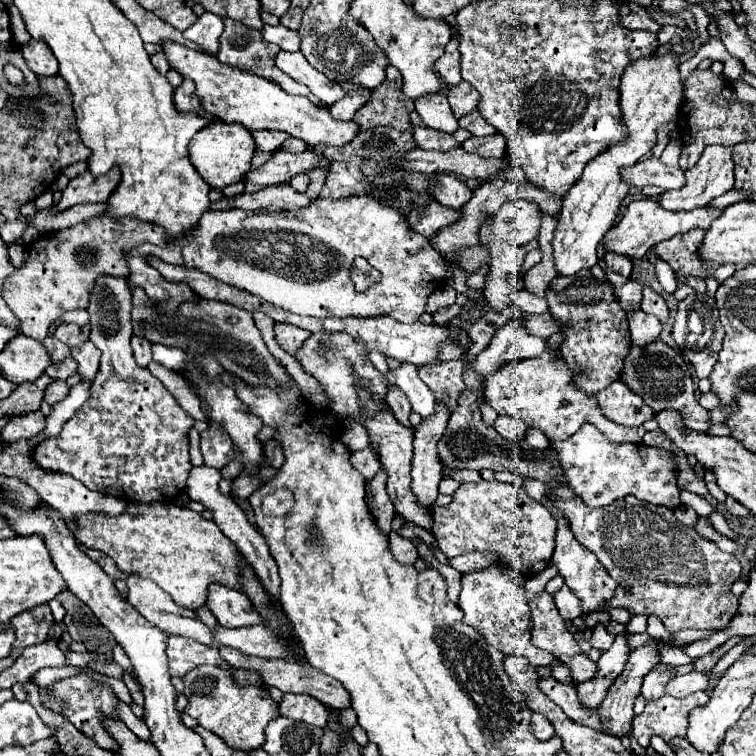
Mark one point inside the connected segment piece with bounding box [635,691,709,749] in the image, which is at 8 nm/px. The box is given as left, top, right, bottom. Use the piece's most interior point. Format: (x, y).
(672, 721)

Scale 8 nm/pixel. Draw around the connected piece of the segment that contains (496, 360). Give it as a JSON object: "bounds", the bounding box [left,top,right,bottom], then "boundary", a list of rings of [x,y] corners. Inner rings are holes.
{"bounds":[469,315,545,379],"boundary":[[[519,315],[509,319],[501,329],[497,329],[487,349],[481,351],[469,367],[473,367],[485,379],[487,375],[501,369],[501,365],[507,361],[529,359],[541,355],[543,351],[545,339],[531,335],[523,325],[523,317]]]}

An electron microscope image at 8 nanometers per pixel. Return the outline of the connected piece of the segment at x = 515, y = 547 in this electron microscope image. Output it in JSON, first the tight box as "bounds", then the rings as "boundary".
{"bounds":[433,481,557,576],"boundary":[[[499,481],[463,483],[455,491],[453,501],[447,507],[433,509],[433,535],[435,539],[439,535],[437,545],[445,553],[445,557],[457,557],[471,551],[493,551],[499,556],[500,563],[515,564],[517,571],[529,576],[544,570],[551,561],[551,553],[555,549],[555,531],[557,521],[553,519],[553,515],[541,503],[527,497],[523,489],[511,483],[499,483]]]}

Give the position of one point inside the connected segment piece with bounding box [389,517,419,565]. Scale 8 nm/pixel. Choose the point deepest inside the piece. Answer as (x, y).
(403, 550)

